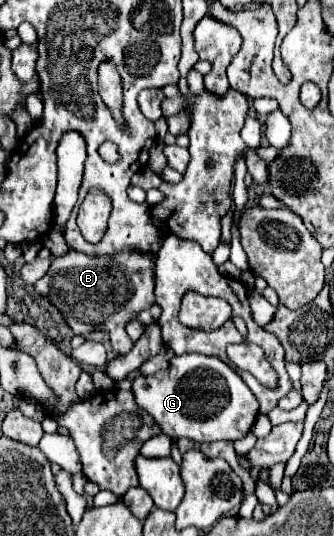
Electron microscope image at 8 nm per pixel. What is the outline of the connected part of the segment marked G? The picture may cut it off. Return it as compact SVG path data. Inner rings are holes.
M195 352L173 356L169 368L153 376L137 376L133 380L133 392L139 406L143 406L161 426L163 434L173 440L181 436L195 442L237 440L251 430L259 414L257 398L233 368L215 356Z

